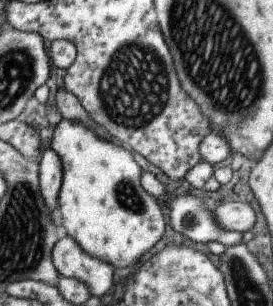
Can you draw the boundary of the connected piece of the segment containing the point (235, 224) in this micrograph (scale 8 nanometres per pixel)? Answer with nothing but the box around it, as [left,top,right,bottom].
[212,202,256,233]

